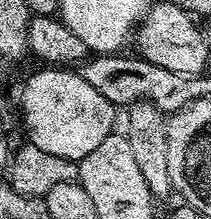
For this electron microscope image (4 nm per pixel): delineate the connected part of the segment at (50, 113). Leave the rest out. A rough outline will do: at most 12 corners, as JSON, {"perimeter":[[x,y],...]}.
{"perimeter":[[39,69],[21,93],[28,140],[80,161],[116,106],[74,70]]}

